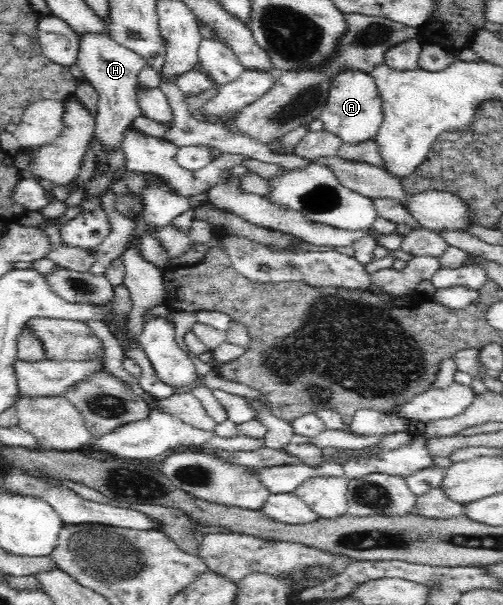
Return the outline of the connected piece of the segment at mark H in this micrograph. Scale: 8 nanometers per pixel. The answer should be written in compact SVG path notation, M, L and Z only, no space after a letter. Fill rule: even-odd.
M86 32L78 36L78 41L80 50L78 50L77 66L84 73L85 80L98 91L99 96L94 136L106 152L114 152L116 148L121 148L125 130L142 115L142 109L137 101L137 88L140 72L147 63L142 55L120 46L106 33Z

